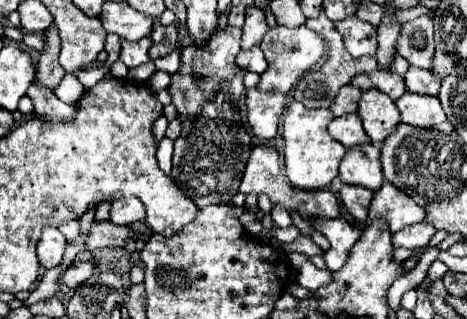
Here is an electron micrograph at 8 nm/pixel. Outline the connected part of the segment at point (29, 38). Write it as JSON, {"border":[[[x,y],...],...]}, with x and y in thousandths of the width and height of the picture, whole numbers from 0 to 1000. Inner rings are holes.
{"border":[[[56,103],[51,110],[51,129],[47,129],[51,141],[60,141],[64,154],[73,154],[77,166],[90,166],[90,154],[94,154],[94,141],[99,141],[99,122],[94,122],[94,110],[64,110],[64,103]]]}

